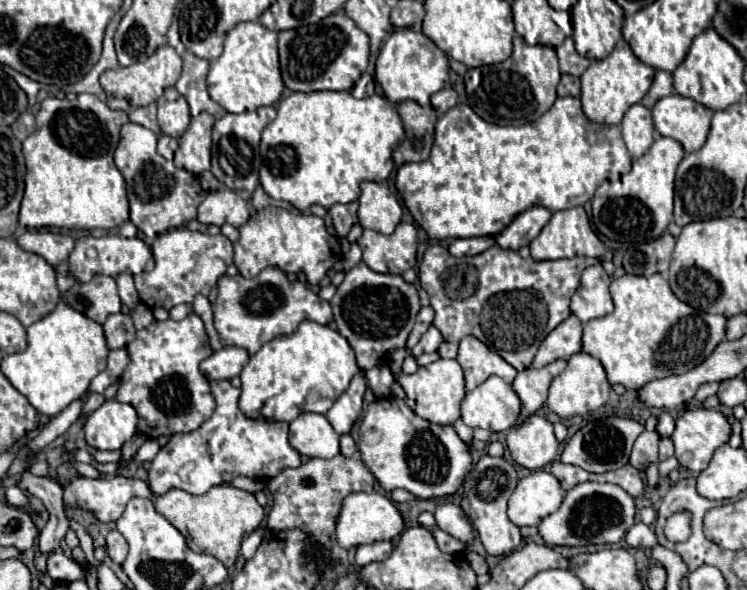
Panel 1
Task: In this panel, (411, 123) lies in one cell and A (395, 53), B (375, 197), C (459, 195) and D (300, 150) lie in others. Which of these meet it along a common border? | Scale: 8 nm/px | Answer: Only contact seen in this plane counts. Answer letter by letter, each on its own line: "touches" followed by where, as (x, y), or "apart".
A: touches (413, 101)
B: apart
C: touches (430, 149)
D: touches (404, 135)

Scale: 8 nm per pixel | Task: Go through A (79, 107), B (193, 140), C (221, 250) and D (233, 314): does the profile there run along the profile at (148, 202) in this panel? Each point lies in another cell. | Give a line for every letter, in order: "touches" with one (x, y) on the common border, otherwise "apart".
A: touches (120, 171)
B: touches (187, 171)
C: touches (166, 230)
D: apart

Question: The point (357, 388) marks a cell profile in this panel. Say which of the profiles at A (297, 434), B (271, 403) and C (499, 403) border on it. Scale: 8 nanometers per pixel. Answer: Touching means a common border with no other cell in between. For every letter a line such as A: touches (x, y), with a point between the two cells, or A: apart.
A: touches (331, 425)
B: touches (342, 393)
C: apart

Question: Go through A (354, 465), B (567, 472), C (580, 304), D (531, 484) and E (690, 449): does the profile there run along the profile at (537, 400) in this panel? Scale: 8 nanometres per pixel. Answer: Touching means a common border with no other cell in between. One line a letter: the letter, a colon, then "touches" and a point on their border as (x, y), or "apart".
A: apart
B: apart
C: apart
D: apart
E: apart

